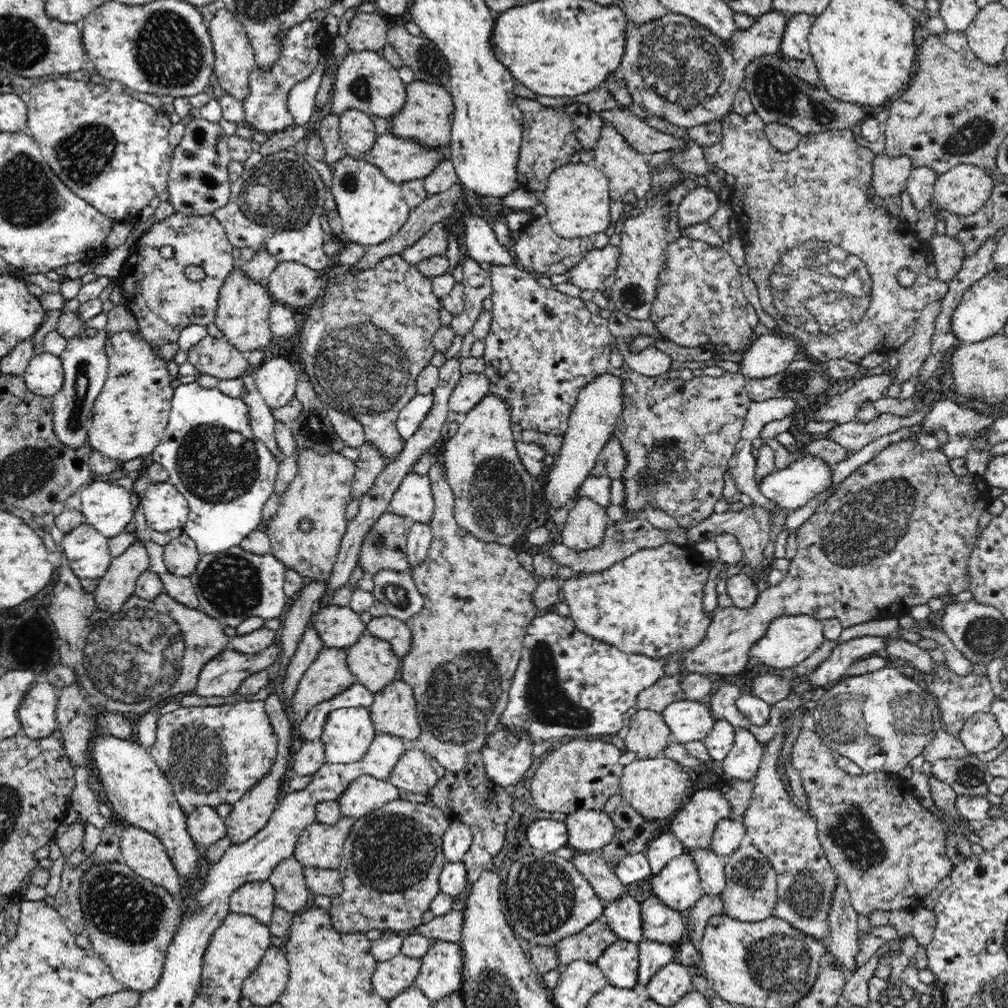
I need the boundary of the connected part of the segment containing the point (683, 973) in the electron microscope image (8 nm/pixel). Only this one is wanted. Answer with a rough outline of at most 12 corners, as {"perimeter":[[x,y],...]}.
{"perimeter":[[680,963],[663,966],[648,981],[649,1000],[671,1007],[692,990]]}

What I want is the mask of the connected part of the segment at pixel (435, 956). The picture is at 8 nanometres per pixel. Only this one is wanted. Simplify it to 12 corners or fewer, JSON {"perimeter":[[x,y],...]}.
{"perimeter":[[434,940],[414,985],[435,1002],[462,987],[462,945]]}

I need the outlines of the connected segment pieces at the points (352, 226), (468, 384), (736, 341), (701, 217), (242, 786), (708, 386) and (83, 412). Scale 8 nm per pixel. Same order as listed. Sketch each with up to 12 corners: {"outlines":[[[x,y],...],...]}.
{"outlines":[[[345,155],[329,168],[348,240],[394,236],[411,209],[382,168]],[[484,373],[464,374],[448,407],[461,418],[488,394]],[[668,246],[650,320],[680,346],[744,350],[759,325],[728,250]],[[709,187],[694,188],[679,207],[681,231],[706,222],[721,206]],[[265,702],[179,707],[150,749],[187,815],[274,766]],[[630,368],[613,434],[623,514],[715,513],[750,402],[742,372]],[[106,334],[67,339],[64,380],[51,397],[54,431],[87,440],[88,415],[107,379]]]}

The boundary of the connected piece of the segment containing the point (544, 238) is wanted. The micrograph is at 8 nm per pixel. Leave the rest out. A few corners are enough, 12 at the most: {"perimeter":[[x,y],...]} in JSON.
{"perimeter":[[538,217],[514,240],[518,266],[548,274],[570,268],[594,249],[593,236],[564,240],[547,217]]}

